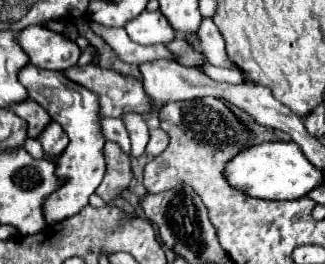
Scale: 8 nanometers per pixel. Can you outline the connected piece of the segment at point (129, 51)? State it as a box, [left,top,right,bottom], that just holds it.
[92,22,176,66]

